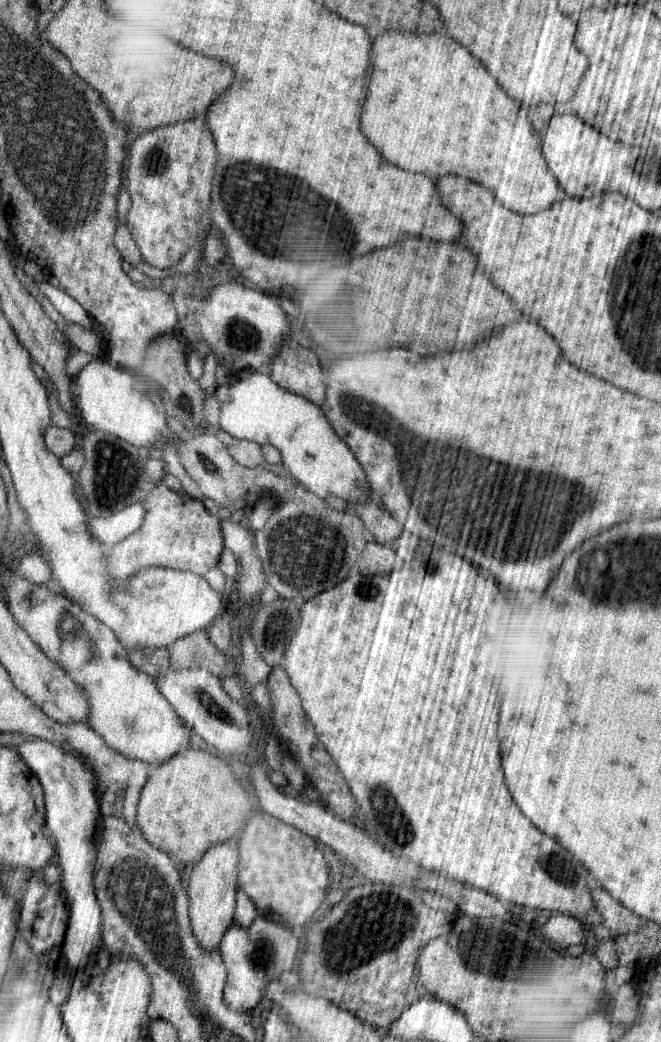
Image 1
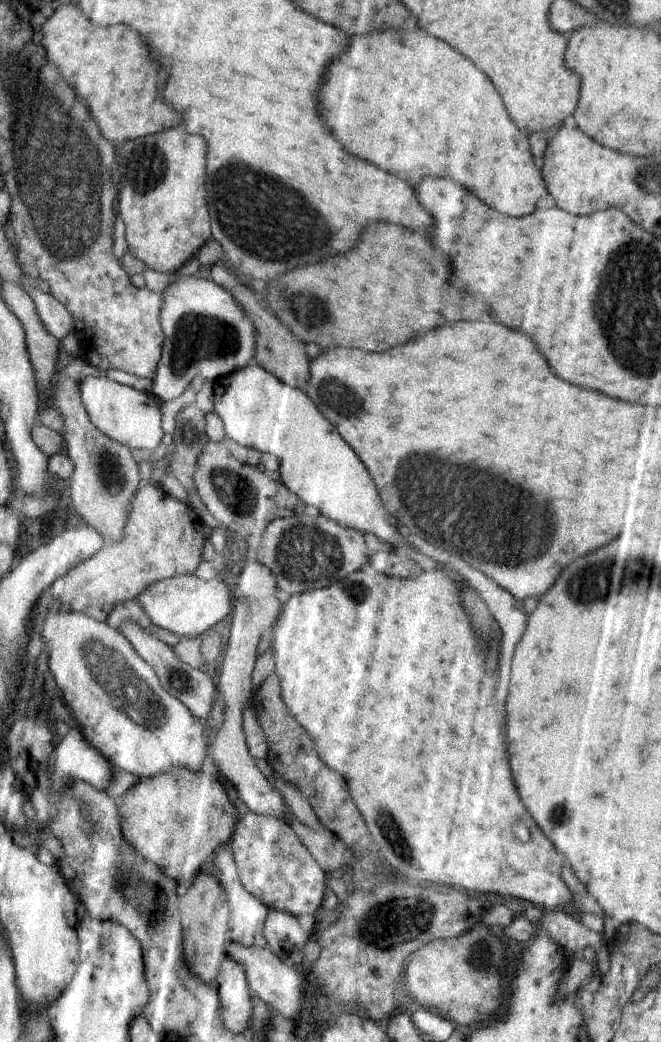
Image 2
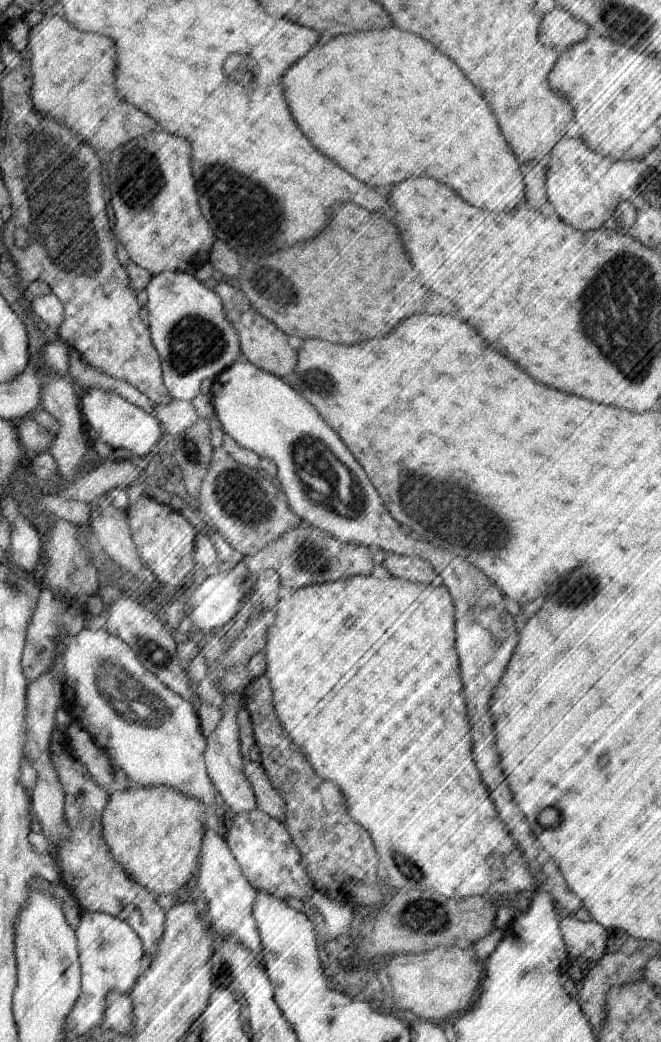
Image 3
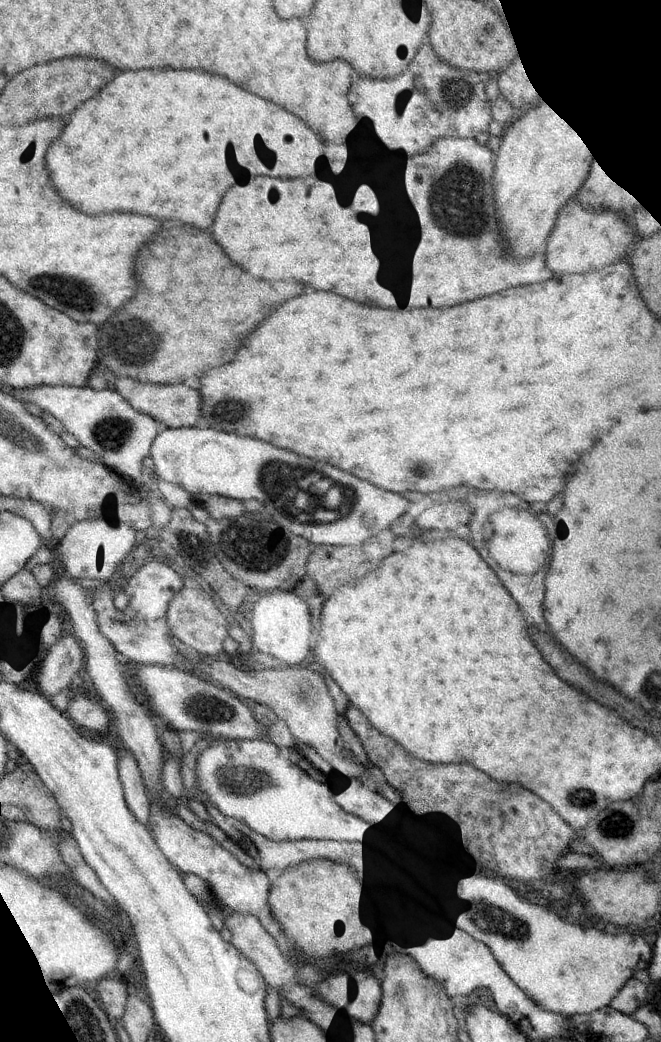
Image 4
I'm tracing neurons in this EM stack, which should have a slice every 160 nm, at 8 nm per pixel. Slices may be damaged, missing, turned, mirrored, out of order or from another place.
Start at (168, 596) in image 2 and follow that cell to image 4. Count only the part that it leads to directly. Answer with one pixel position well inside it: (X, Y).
(282, 619)

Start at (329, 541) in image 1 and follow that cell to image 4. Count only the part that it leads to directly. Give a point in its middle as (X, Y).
(332, 567)

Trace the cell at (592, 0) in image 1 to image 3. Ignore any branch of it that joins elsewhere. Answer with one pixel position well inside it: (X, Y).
(559, 30)

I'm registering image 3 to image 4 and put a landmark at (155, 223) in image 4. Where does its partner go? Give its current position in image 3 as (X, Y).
(323, 175)

